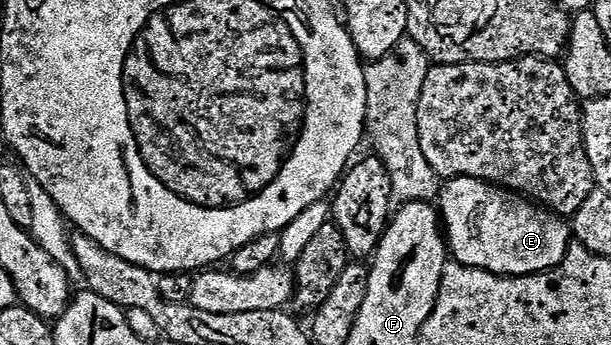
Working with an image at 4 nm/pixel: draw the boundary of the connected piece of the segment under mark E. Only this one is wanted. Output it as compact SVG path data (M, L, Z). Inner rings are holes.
M462 177L446 182L437 198L437 209L454 264L498 277L532 277L547 273L567 258L573 244L572 226L564 218L555 216L551 210L540 207L528 198L520 197L518 193L500 189L498 185L489 185L485 181Z

